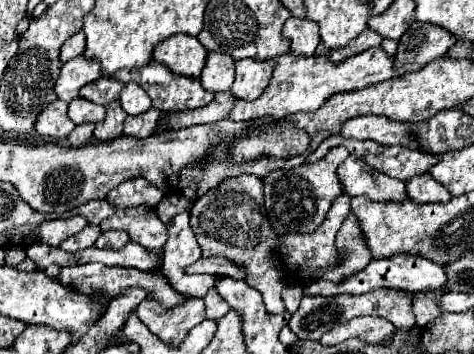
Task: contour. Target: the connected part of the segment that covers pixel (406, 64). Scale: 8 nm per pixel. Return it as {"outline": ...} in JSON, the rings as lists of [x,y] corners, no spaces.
{"outline":[[[414,22],[398,42],[398,76],[418,70],[424,64],[446,56],[446,50],[456,44],[454,34],[444,30],[442,26],[428,22]]]}

